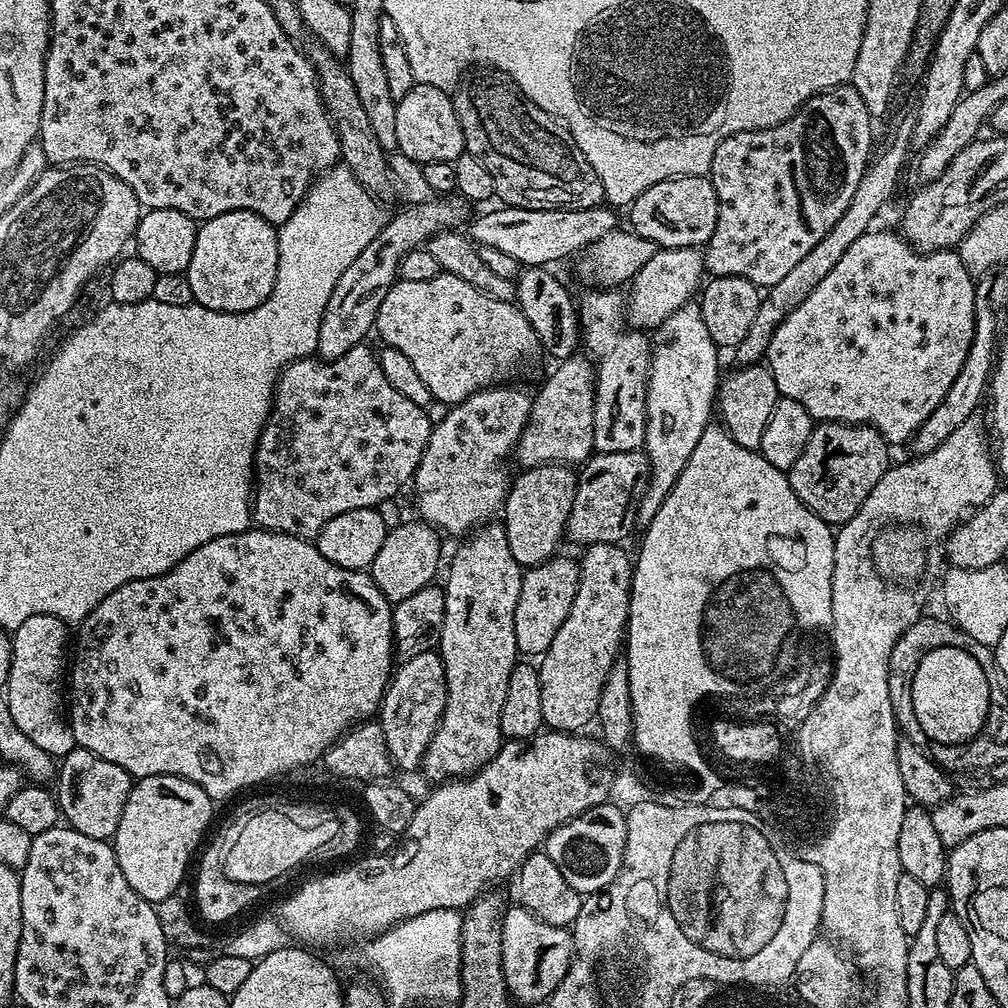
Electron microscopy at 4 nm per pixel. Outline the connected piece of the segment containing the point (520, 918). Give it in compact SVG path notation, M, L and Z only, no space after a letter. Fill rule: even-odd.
M509 907L502 922L502 970L509 997L520 1004L543 1005L566 978L572 964L572 933L568 928L550 926L522 907Z

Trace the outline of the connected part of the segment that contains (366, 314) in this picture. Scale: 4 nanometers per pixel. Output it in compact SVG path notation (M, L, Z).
M440 194L421 204L401 207L401 212L389 219L378 238L374 238L374 242L346 266L342 278L338 278L338 286L334 286L330 302L326 302L326 310L322 310L315 355L321 360L337 360L346 350L354 350L354 346L365 343L369 339L368 332L370 336L375 329L382 298L398 279L400 260L410 254L410 250L425 247L431 236L439 232L463 229L470 220L468 208L469 201L459 194Z

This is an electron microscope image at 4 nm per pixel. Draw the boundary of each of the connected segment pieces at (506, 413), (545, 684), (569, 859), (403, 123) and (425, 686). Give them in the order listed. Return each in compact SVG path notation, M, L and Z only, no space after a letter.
M512 382L497 384L491 388L483 388L481 392L470 394L461 404L453 404L439 421L432 425L430 442L426 442L426 450L416 468L414 485L416 484L416 512L421 521L432 525L445 537L464 538L481 524L491 521L492 516L501 511L504 500L508 497L510 475L504 469L504 459L511 457L516 451L516 443L530 418L532 409L531 391L515 388Z
M589 544L578 556L580 577L578 578L578 594L574 594L574 606L570 606L570 614L566 614L566 622L558 626L558 634L554 634L554 642L538 660L540 685L542 686L542 718L545 725L553 732L579 733L589 723L595 721L598 710L598 698L602 695L602 682L606 682L606 674L610 674L610 666L614 666L616 657L621 655L622 645L626 640L628 626L628 603L632 597L633 557L628 556L624 546L620 544Z
M612 803L594 806L558 826L542 845L542 851L553 860L554 866L558 866L562 878L566 878L566 882L570 882L570 886L574 886L574 890L581 894L603 892L624 867L628 818L623 807L620 809Z
M415 83L412 89L396 102L398 114L398 152L413 165L430 162L446 162L456 159L465 152L462 126L458 126L458 114L454 114L452 97L434 86Z
M433 650L414 654L414 658L403 661L393 671L391 680L388 681L388 688L384 691L384 697L380 703L378 723L382 726L382 734L386 742L386 750L390 754L393 765L404 772L412 772L421 767L424 762L424 755L430 746L430 742L436 733L436 727L446 706L446 670L440 657L439 651Z

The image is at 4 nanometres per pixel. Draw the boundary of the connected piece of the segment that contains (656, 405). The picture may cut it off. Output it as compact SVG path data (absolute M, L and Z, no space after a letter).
M699 303L683 304L655 329L646 390L646 438L642 449L648 458L650 475L638 506L637 525L647 526L654 514L658 514L662 502L666 502L670 490L690 462L690 454L694 454L702 430L706 430L713 419L722 379L719 355L721 353L706 331L706 322L702 322Z

